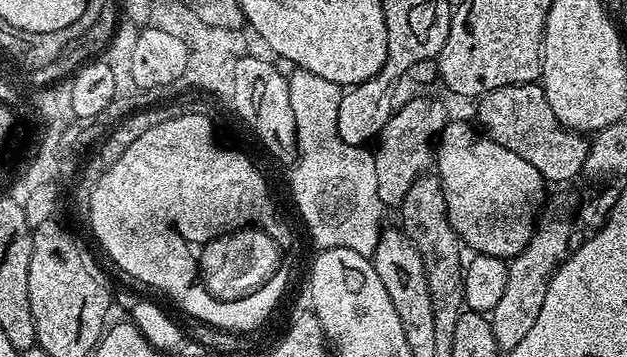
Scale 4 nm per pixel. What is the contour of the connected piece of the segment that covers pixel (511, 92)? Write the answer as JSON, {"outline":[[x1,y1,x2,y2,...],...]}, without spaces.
{"outline":[[527,82,498,88,483,95,478,105,479,125,486,131,487,137,502,144,502,148,510,148,510,152,522,156,526,164,538,168,545,183,568,182,571,178,581,177,588,155,589,139,558,121,554,116,554,108,550,108,550,100,546,100,543,85]]}

